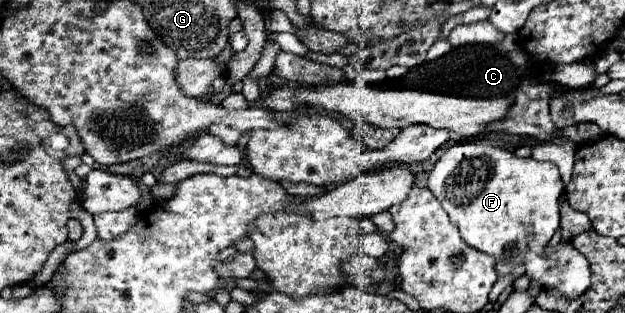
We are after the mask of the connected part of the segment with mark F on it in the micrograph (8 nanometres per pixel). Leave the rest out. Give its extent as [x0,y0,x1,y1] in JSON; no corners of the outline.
[427,144,563,276]

